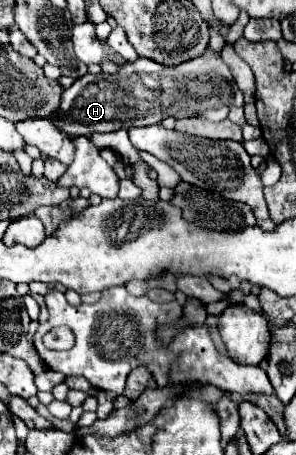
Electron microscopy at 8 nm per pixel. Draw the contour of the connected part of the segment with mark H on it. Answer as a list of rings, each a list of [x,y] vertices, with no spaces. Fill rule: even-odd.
[[[208,49],[202,57],[186,61],[176,67],[166,67],[150,59],[136,59],[124,63],[114,75],[86,73],[70,89],[62,93],[60,111],[52,117],[54,125],[70,133],[70,137],[106,133],[142,125],[160,123],[166,117],[204,117],[208,121],[226,119],[230,107],[244,105],[244,95],[238,89],[230,69],[224,65],[220,53]],[[142,81],[156,81],[156,91],[144,89]],[[130,85],[140,85],[140,97],[134,97]]]

